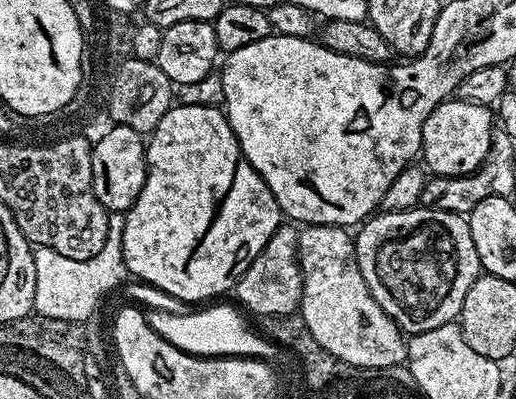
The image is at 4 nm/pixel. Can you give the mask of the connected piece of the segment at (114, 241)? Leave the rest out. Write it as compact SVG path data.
M111 213L104 248L100 248L100 252L96 252L96 256L88 260L72 260L68 256L60 256L60 252L52 248L34 246L36 296L33 313L56 320L87 321L91 317L89 314L101 304L102 297L128 278L122 251L122 233L125 223L125 217L121 213Z

